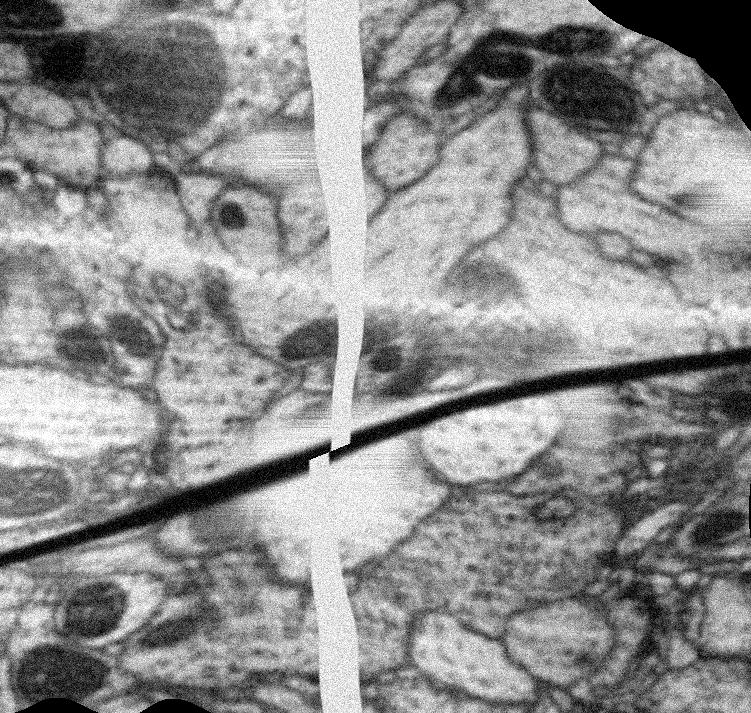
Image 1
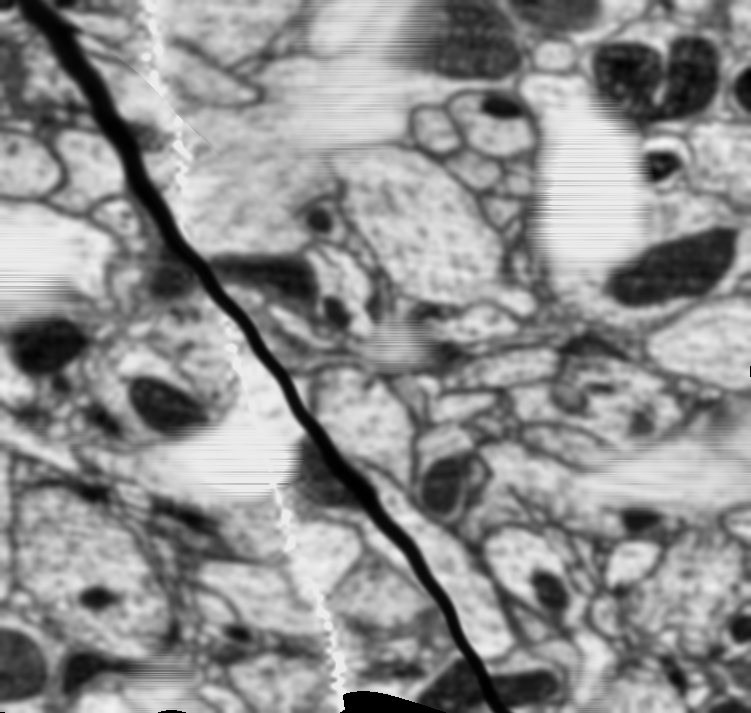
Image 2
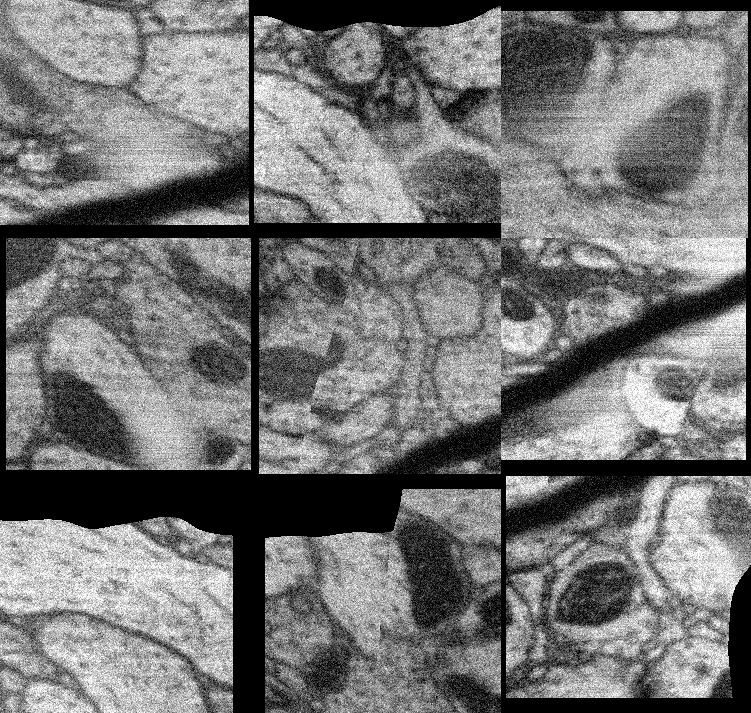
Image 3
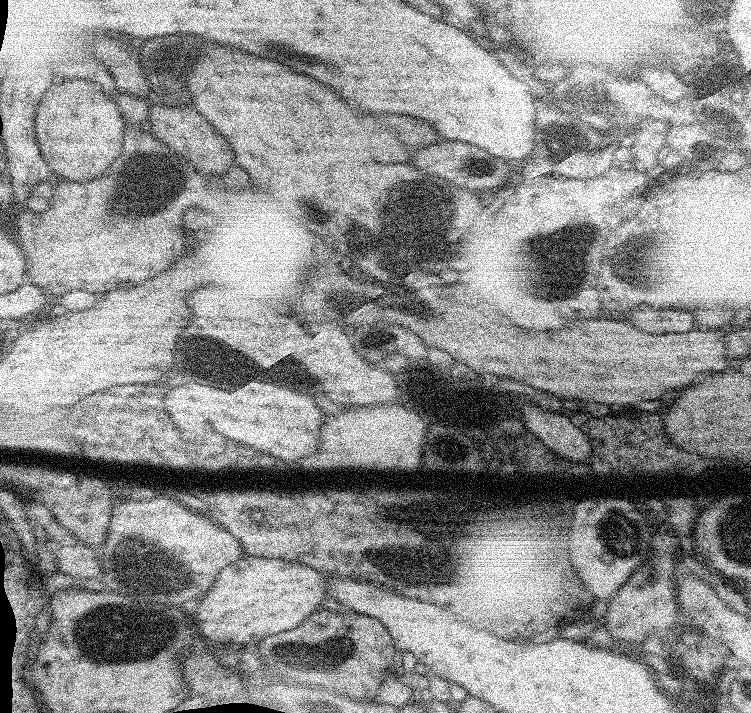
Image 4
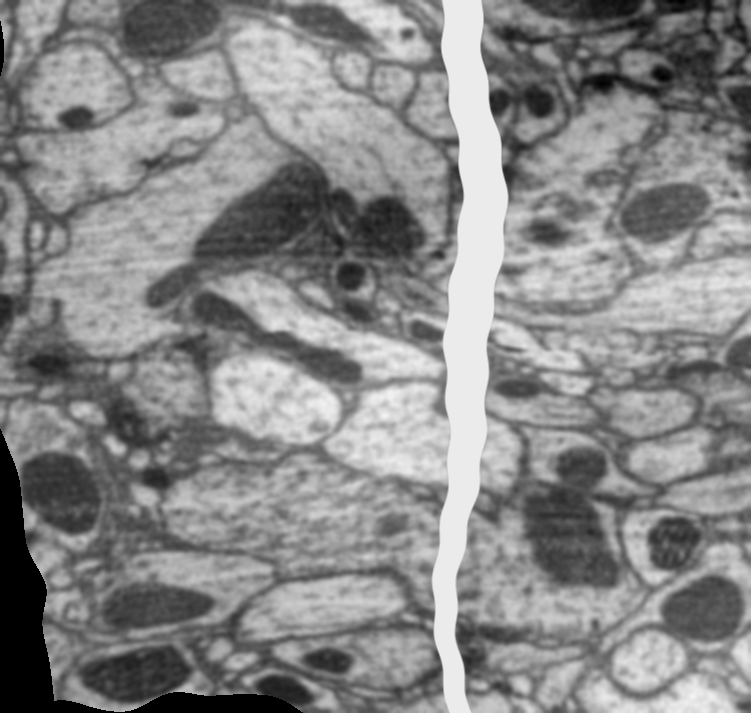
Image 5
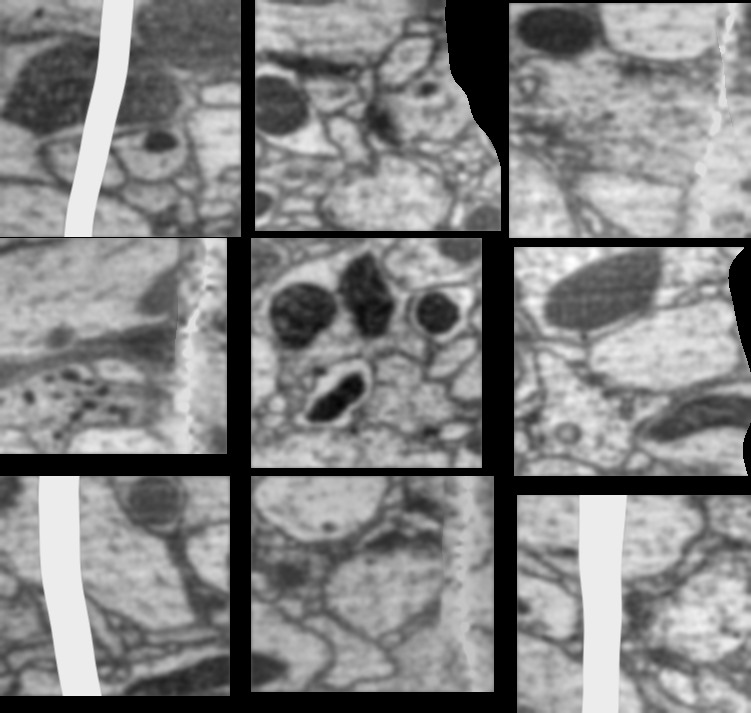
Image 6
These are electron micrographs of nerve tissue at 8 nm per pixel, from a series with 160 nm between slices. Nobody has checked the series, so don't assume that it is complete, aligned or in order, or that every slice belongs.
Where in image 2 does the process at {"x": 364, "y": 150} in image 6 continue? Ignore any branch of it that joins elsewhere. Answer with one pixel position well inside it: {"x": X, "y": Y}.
{"x": 601, "y": 613}

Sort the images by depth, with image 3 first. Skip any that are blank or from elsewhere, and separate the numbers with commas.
3, 4, 5, 1, 6, 2

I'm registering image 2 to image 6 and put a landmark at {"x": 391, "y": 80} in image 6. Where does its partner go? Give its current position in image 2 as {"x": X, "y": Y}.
{"x": 634, "y": 558}

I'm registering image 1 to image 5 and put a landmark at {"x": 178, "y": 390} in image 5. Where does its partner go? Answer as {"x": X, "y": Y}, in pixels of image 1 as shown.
{"x": 621, "y": 428}

